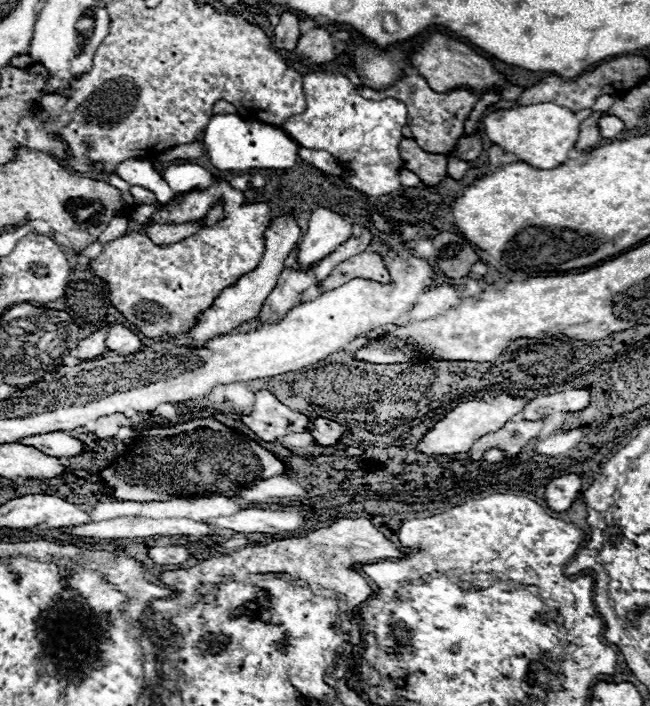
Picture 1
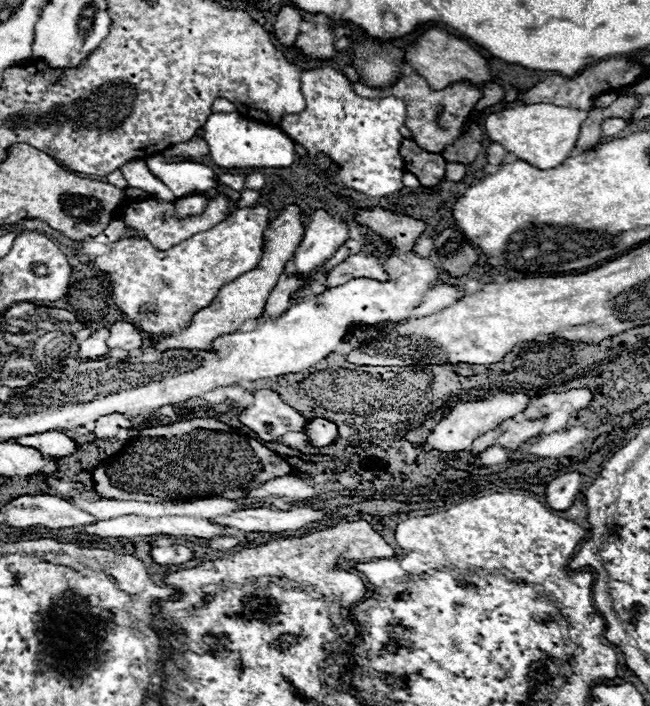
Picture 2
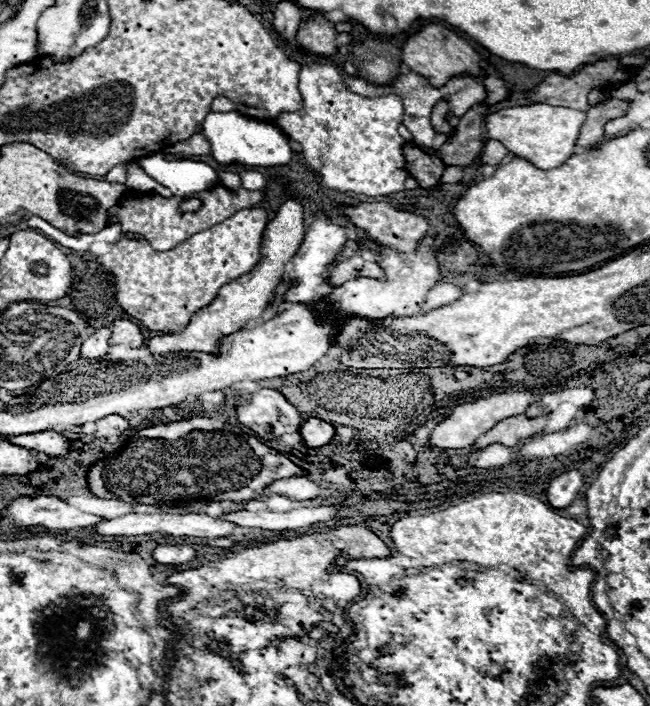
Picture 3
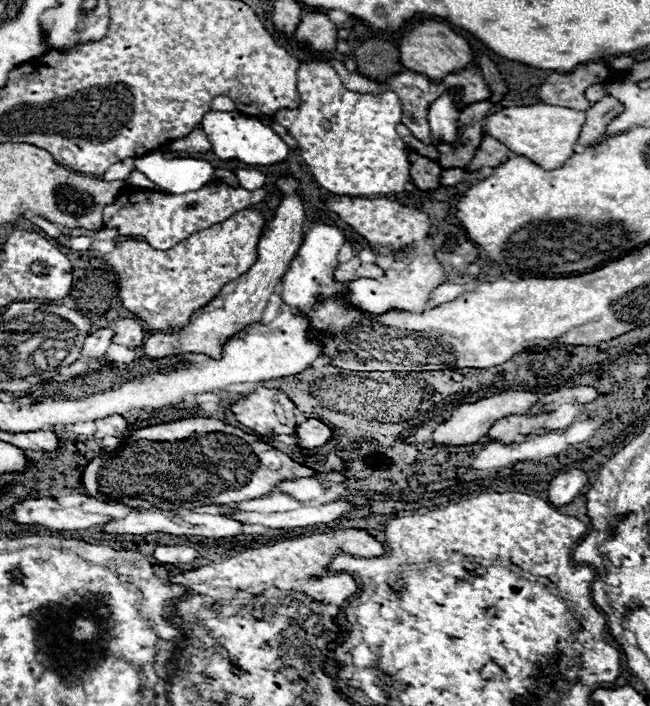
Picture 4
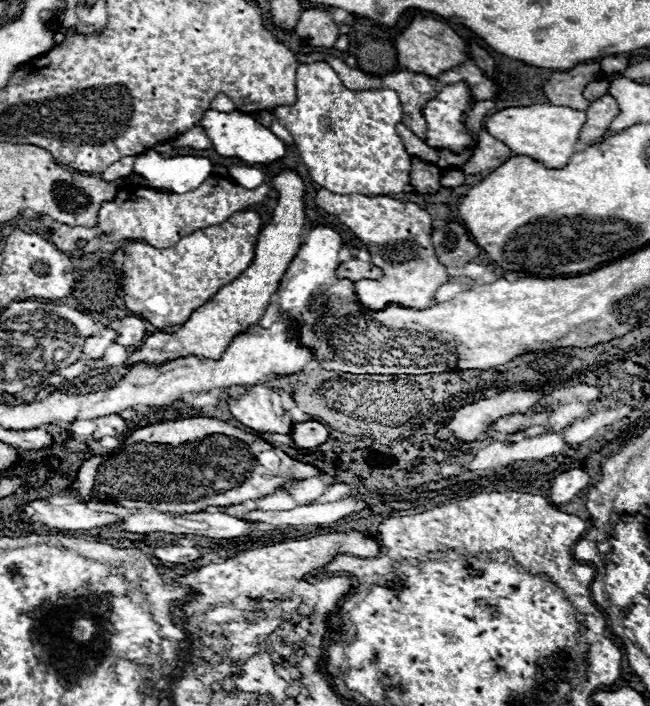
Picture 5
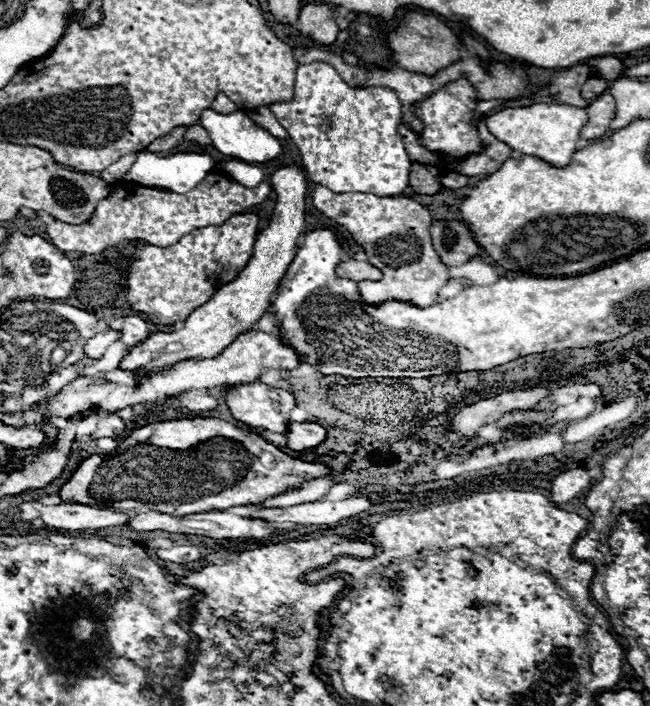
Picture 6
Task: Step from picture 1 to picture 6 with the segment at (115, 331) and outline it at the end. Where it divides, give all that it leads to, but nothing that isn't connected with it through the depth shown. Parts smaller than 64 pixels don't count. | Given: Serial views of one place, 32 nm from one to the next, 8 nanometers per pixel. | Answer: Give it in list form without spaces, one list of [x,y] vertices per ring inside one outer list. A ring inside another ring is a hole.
[[[126,316],[122,324],[122,344],[124,346],[138,346],[150,336],[148,322],[140,316]]]

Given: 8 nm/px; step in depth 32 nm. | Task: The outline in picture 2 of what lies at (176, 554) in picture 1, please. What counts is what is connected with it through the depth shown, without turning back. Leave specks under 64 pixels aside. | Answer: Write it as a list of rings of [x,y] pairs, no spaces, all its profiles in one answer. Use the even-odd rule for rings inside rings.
[[[156,546],[150,556],[156,564],[184,564],[194,558],[194,552],[188,546]]]

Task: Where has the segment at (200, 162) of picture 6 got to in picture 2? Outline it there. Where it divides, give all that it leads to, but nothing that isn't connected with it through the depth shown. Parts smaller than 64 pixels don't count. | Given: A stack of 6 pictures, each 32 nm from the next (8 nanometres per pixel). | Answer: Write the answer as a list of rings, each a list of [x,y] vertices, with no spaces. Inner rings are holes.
[[[152,156],[144,162],[148,170],[174,192],[174,196],[204,192],[218,184],[214,170],[198,162],[164,162],[162,156]]]

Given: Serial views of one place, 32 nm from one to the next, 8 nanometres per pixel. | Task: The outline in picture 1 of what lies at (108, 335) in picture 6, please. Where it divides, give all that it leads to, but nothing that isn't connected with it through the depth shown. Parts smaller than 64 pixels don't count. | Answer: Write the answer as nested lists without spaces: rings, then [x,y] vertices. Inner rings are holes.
[[[106,330],[92,332],[88,338],[84,338],[78,344],[76,358],[80,358],[80,360],[92,360],[92,358],[98,358],[98,356],[104,356],[108,352],[106,338],[108,338],[108,332]]]

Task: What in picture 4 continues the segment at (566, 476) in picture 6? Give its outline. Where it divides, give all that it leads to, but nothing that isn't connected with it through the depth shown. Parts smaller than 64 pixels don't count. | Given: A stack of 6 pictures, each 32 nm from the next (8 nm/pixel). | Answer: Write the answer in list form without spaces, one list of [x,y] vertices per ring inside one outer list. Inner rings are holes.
[[[570,470],[558,474],[548,488],[548,500],[552,506],[562,506],[574,500],[574,496],[588,484],[588,476],[582,470]]]

